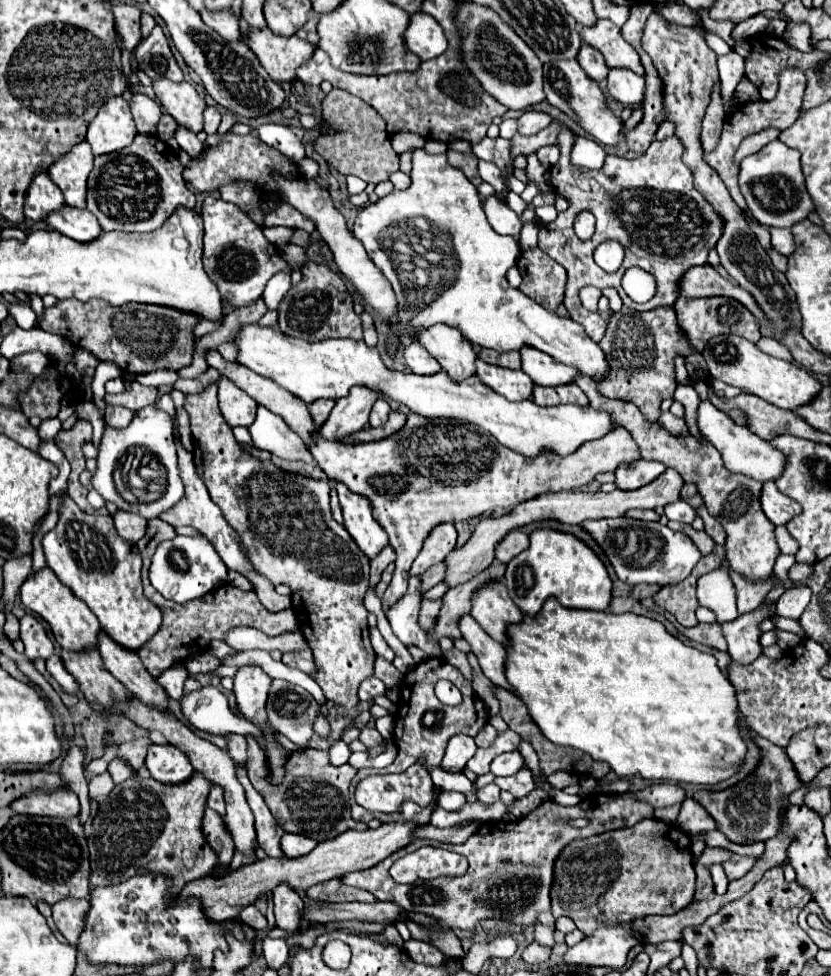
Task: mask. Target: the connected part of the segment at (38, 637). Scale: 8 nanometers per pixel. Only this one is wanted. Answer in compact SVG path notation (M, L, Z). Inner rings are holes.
M26 614L24 618L20 618L20 640L26 646L26 656L30 660L34 660L36 656L48 658L50 654L54 654L54 644L46 634L46 628L42 626L40 620L36 620L34 616Z

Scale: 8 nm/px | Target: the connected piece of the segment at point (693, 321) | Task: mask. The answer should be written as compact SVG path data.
M679 298L676 302L676 316L678 316L678 324L682 328L686 328L686 336L688 336L688 344L696 350L702 352L708 344L710 338L718 336L718 334L736 334L742 336L750 342L758 342L760 340L760 330L758 330L758 322L754 320L754 316L748 312L746 306L742 306L736 300L730 298L699 298L685 300Z

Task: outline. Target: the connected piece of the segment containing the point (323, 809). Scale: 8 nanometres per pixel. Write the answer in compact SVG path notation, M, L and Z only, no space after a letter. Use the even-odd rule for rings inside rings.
M248 736L248 778L252 786L262 794L268 810L276 818L276 822L284 828L284 832L302 834L314 838L318 842L334 838L346 830L364 830L364 824L358 824L350 816L348 806L348 786L354 778L356 770L348 764L332 766L328 752L306 748L302 754L292 754L286 762L286 778L280 786L272 786L266 780L266 760L262 748L256 744L252 736Z

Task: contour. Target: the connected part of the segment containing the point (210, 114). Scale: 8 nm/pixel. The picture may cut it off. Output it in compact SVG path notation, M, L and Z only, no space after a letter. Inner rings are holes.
M206 108L206 114L203 114L204 118L204 131L207 135L215 134L218 130L222 116L218 114L216 108Z

